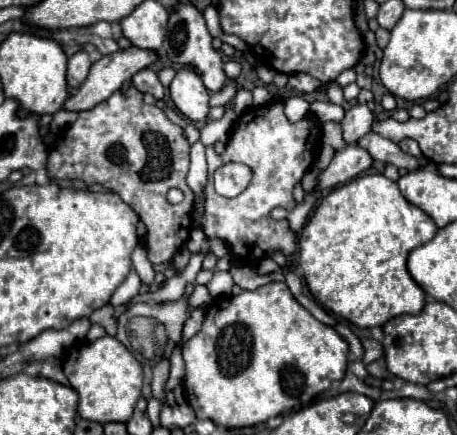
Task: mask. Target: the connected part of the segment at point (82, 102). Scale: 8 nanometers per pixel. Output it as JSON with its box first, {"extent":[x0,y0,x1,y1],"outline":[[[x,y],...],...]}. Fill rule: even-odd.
{"extent":[64,48,156,112],"outline":[[[130,48],[130,50],[122,50],[116,52],[112,56],[102,56],[96,64],[92,64],[90,74],[86,78],[86,82],[78,88],[76,94],[72,94],[66,102],[64,102],[64,110],[68,112],[80,112],[80,110],[92,110],[92,106],[98,106],[100,102],[108,100],[124,82],[128,82],[138,70],[150,66],[156,60],[156,52],[150,50],[140,50],[140,48]]]}

